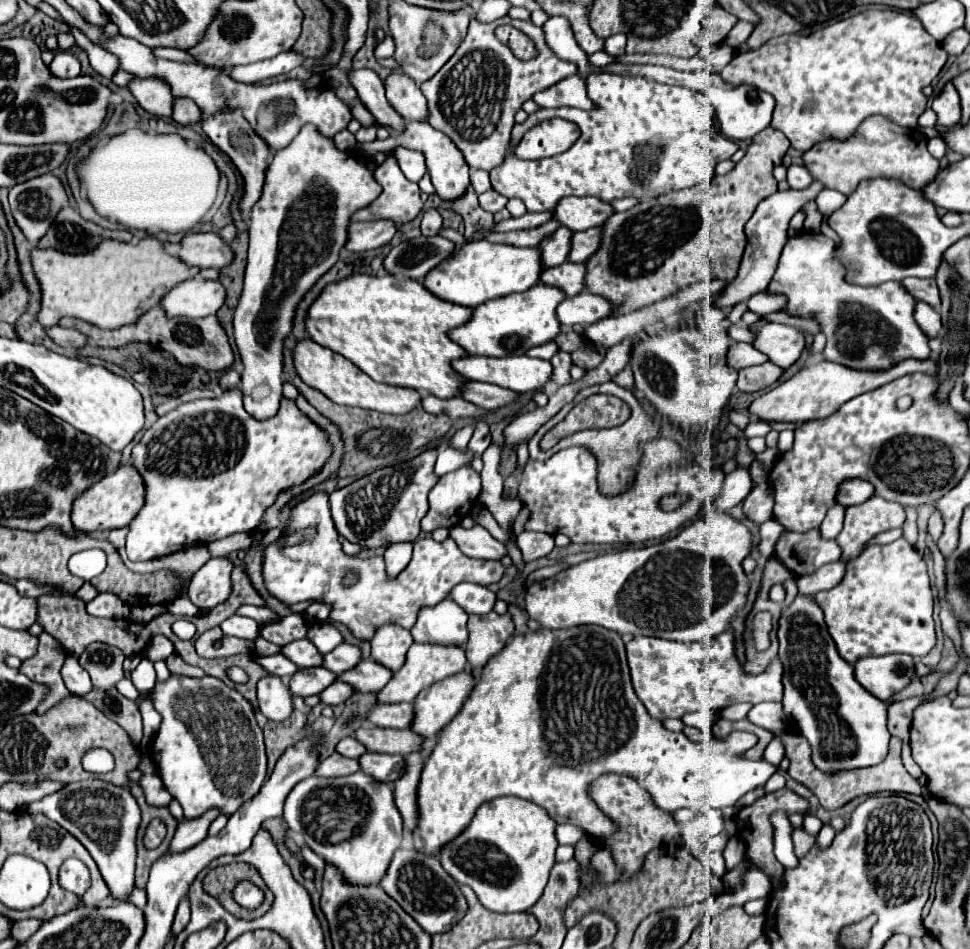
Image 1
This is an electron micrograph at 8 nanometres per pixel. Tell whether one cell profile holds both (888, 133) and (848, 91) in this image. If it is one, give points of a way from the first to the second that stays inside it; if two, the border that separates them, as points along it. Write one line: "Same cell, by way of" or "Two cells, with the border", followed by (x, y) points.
Two cells, with the border (841, 141), (853, 137), (857, 129), (860, 128), (861, 123), (872, 116), (883, 116), (886, 120), (892, 121), (901, 127), (918, 128)

